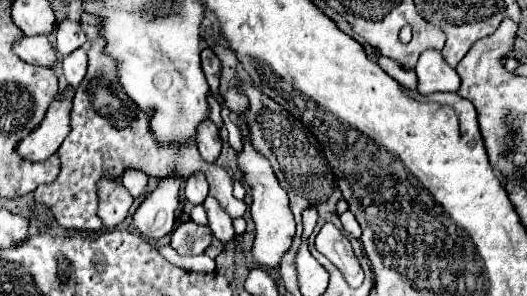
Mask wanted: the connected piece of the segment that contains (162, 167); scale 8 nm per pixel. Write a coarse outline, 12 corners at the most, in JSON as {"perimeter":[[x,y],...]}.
{"perimeter":[[90,40],[60,174],[34,190],[66,230],[102,232],[96,182],[206,174],[228,216],[232,178],[196,142],[160,144]]}

